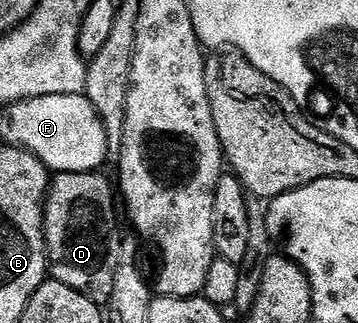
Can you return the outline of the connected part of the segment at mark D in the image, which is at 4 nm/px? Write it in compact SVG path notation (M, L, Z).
M103 173L56 174L51 179L44 207L44 241L50 263L50 274L55 281L66 284L85 294L92 302L104 304L109 301L114 288L114 255L117 243L113 237L114 222L108 219L112 214L114 186L103 178Z

